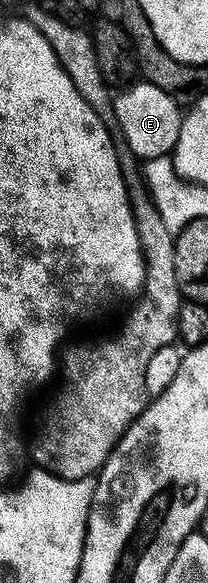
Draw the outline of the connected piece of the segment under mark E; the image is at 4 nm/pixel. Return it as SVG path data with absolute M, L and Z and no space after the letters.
M145 79L135 80L123 89L126 90L119 97L117 94L113 103L114 121L126 140L125 148L143 162L173 154L184 116L183 110L178 110L179 102L176 98L168 95L168 91L160 91L160 87Z

